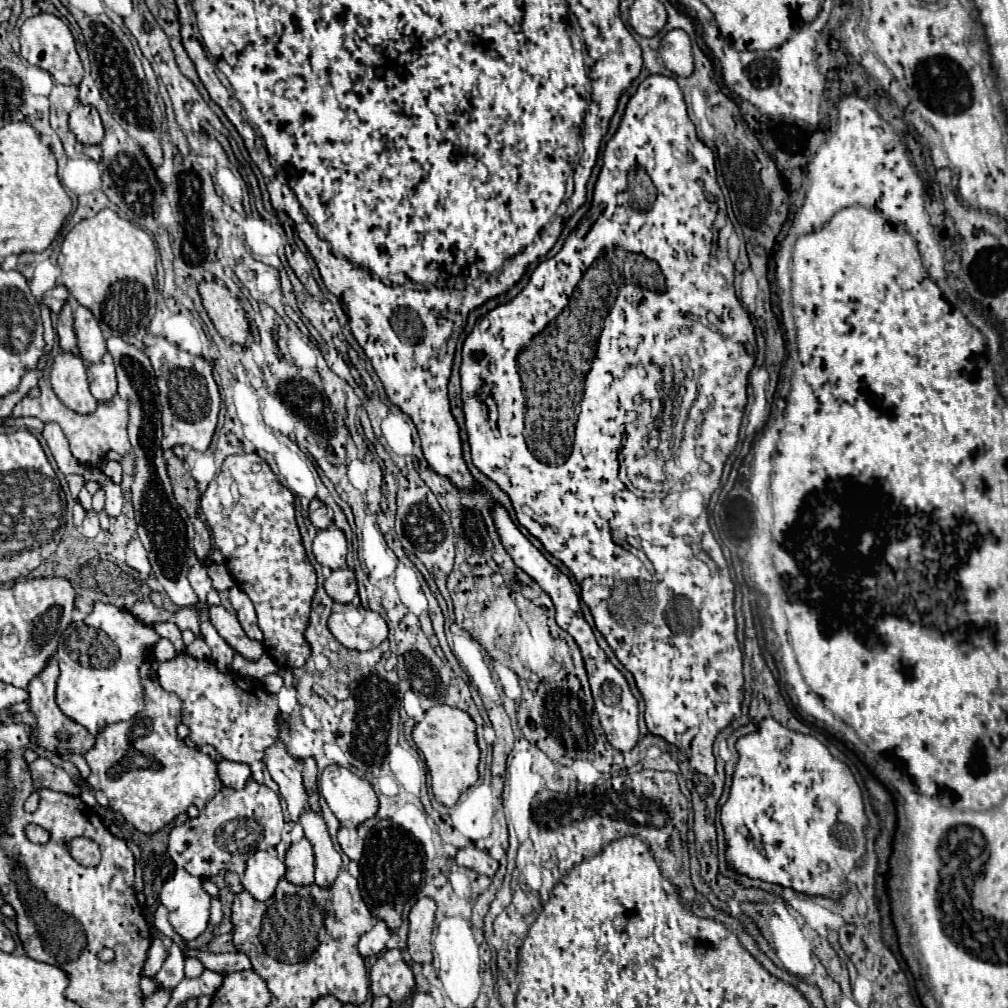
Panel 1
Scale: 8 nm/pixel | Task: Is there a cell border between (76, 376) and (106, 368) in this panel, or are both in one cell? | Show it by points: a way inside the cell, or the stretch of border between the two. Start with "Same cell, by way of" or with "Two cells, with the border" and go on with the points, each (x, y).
Two cells, with the border (86, 363), (85, 370), (88, 378), (89, 388), (92, 392), (92, 395), (97, 399), (98, 403)

